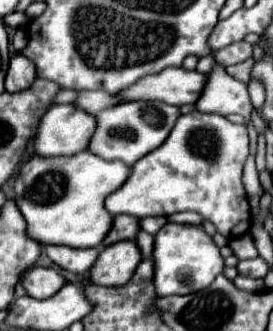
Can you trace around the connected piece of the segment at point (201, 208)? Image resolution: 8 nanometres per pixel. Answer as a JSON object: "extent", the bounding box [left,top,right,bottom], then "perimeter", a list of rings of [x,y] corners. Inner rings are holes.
{"extent":[105,110,251,238],"perimeter":[[[199,110],[189,112],[181,116],[171,130],[169,138],[153,152],[143,156],[131,172],[131,178],[115,190],[113,196],[107,196],[105,208],[117,216],[117,214],[131,214],[137,218],[147,218],[147,216],[171,216],[175,212],[197,212],[211,224],[215,224],[217,232],[233,238],[251,230],[251,210],[247,202],[247,192],[243,188],[241,176],[243,176],[243,166],[249,156],[249,136],[247,128],[243,124],[233,124],[225,116],[219,114],[203,114]]]}

